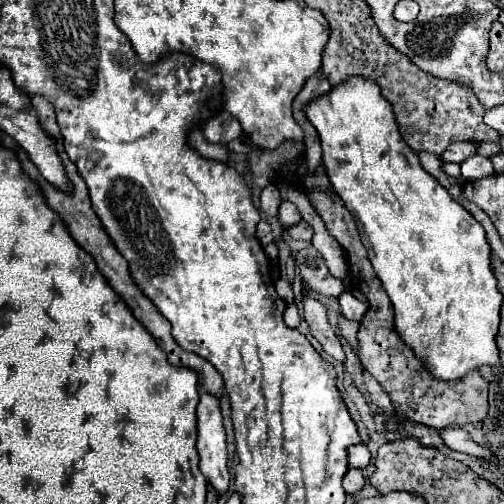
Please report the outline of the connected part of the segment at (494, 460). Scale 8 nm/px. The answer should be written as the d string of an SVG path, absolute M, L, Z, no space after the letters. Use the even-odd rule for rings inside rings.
M448 428L448 430L442 430L440 432L446 446L458 450L458 452L466 452L466 454L472 454L472 456L478 456L481 460L484 460L489 465L498 466L498 457L491 453L488 448L484 446L478 446L476 442L470 440L470 434L464 432L462 428Z

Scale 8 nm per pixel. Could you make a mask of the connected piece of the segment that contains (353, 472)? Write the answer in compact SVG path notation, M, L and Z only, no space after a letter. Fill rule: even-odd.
M350 468L348 474L346 474L346 478L344 478L344 490L346 490L348 494L356 494L356 492L362 490L364 484L366 484L366 480L364 480L364 476L362 476L362 470Z

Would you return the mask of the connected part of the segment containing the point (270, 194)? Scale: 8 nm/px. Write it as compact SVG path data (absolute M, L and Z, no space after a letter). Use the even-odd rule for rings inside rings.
M270 184L263 189L259 199L259 209L266 213L268 216L274 217L278 212L279 205L282 199L278 188Z

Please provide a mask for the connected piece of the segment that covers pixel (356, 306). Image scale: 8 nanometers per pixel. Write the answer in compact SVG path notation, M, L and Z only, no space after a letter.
M350 290L348 292L344 292L340 298L340 312L342 312L342 316L346 318L346 320L352 320L352 322L360 322L362 318L364 318L364 314L366 314L366 310L368 310L368 306L362 302L362 300L358 300Z

